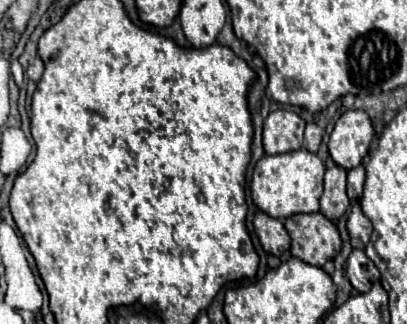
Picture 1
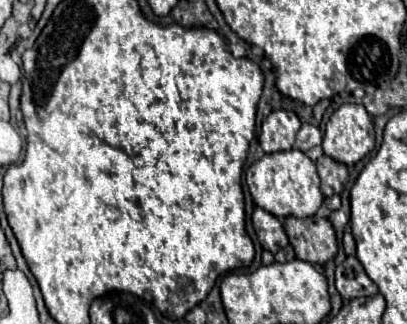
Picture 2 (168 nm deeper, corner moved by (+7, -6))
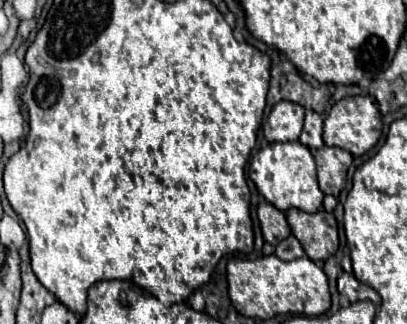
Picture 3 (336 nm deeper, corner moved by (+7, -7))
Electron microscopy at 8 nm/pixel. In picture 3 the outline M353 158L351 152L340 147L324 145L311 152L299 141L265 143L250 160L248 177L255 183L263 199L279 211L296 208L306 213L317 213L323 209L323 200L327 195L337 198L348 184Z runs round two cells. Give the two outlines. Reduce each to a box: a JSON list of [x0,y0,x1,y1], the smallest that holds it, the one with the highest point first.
[[248,142,326,213],[312,145,354,198]]

